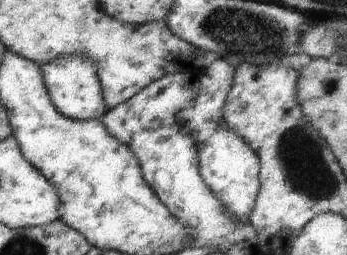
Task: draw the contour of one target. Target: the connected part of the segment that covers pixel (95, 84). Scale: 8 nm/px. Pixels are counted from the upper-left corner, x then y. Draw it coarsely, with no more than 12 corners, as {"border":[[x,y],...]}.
{"border":[[66,55],[39,64],[52,104],[73,119],[108,110],[94,61]]}

